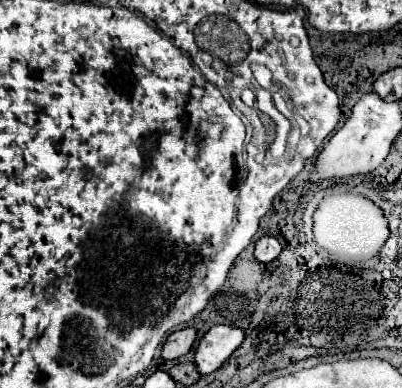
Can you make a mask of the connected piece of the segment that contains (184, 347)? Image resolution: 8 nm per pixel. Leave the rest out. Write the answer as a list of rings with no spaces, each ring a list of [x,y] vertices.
[[[181,329],[181,331],[175,331],[173,335],[167,337],[165,345],[163,345],[163,353],[161,357],[163,359],[179,359],[183,355],[189,353],[193,341],[197,337],[197,331],[195,329]]]

